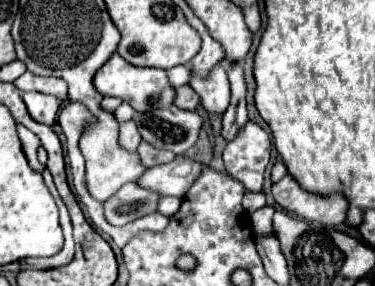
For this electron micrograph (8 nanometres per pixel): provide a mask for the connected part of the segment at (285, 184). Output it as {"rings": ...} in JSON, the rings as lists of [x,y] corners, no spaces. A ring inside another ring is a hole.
{"rings":[[[290,174],[272,184],[272,196],[282,210],[330,228],[342,224],[346,218],[346,200],[342,196],[316,196],[304,192]]]}

